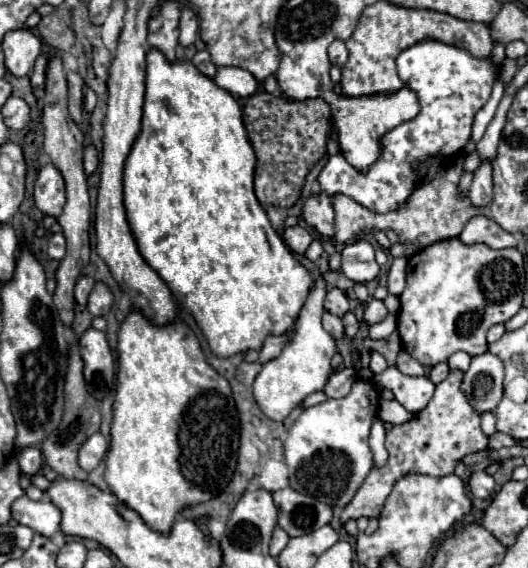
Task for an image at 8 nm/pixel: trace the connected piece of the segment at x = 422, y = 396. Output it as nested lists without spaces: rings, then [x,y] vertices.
[[[387,367],[383,373],[373,375],[373,381],[395,393],[395,399],[411,413],[419,413],[433,397],[435,385],[429,377],[409,377],[397,367]]]

